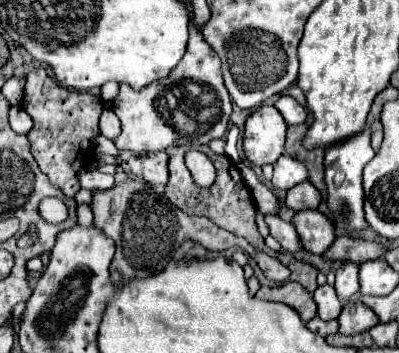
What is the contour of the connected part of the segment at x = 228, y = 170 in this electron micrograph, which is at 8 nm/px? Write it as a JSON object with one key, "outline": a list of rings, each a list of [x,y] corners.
{"outline":[[[174,145],[174,147],[168,147],[166,153],[168,153],[168,173],[170,173],[170,179],[168,179],[168,185],[166,185],[166,197],[170,199],[170,203],[174,203],[178,209],[182,209],[184,213],[188,215],[204,215],[208,217],[212,223],[216,223],[218,227],[224,227],[226,231],[234,233],[234,235],[240,235],[244,237],[250,245],[254,245],[256,249],[260,251],[266,251],[266,253],[272,253],[266,243],[264,243],[264,237],[260,237],[256,233],[256,221],[254,221],[254,215],[256,215],[256,207],[252,203],[252,195],[250,195],[250,189],[244,185],[242,177],[240,177],[240,171],[230,163],[230,159],[226,155],[216,155],[214,151],[210,151],[208,145],[198,145],[196,147],[198,151],[206,153],[216,171],[218,171],[218,177],[216,177],[216,183],[210,187],[210,189],[200,189],[196,187],[196,183],[192,183],[192,175],[190,171],[186,169],[184,165],[184,153],[190,151],[188,145]]]}

